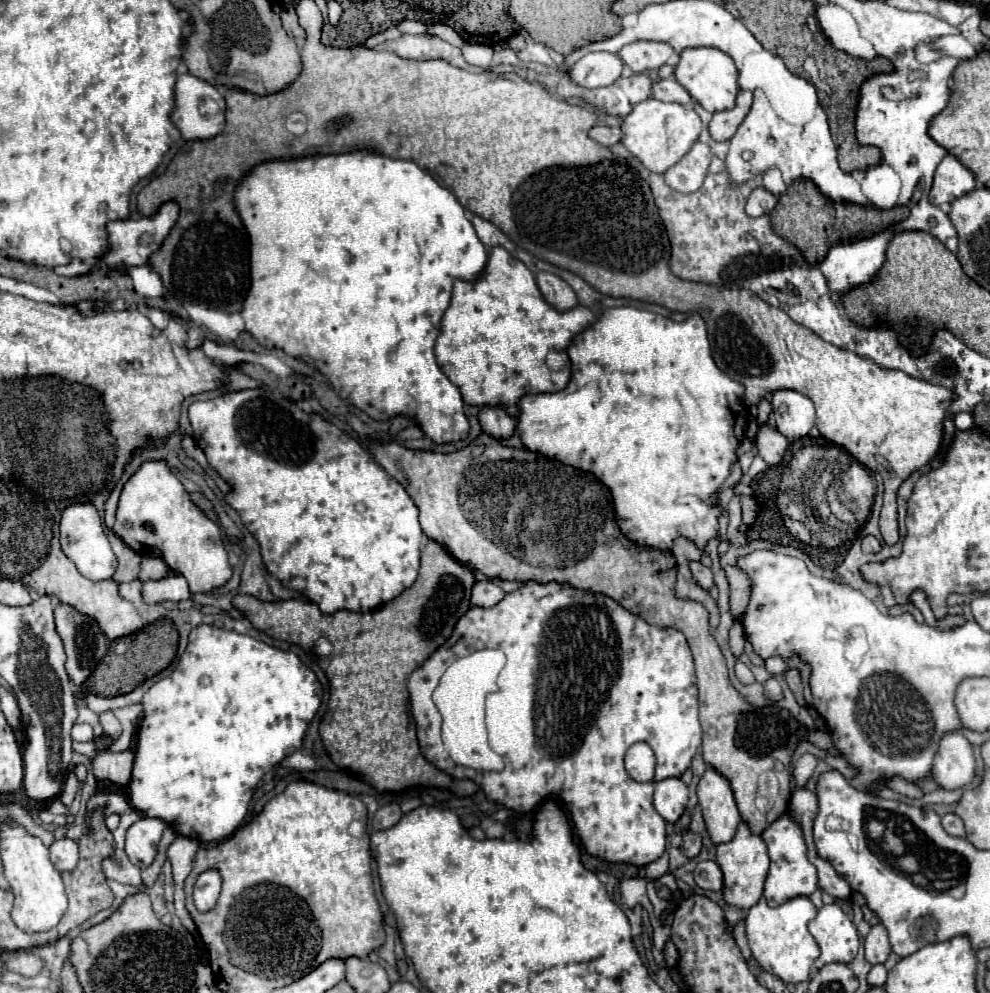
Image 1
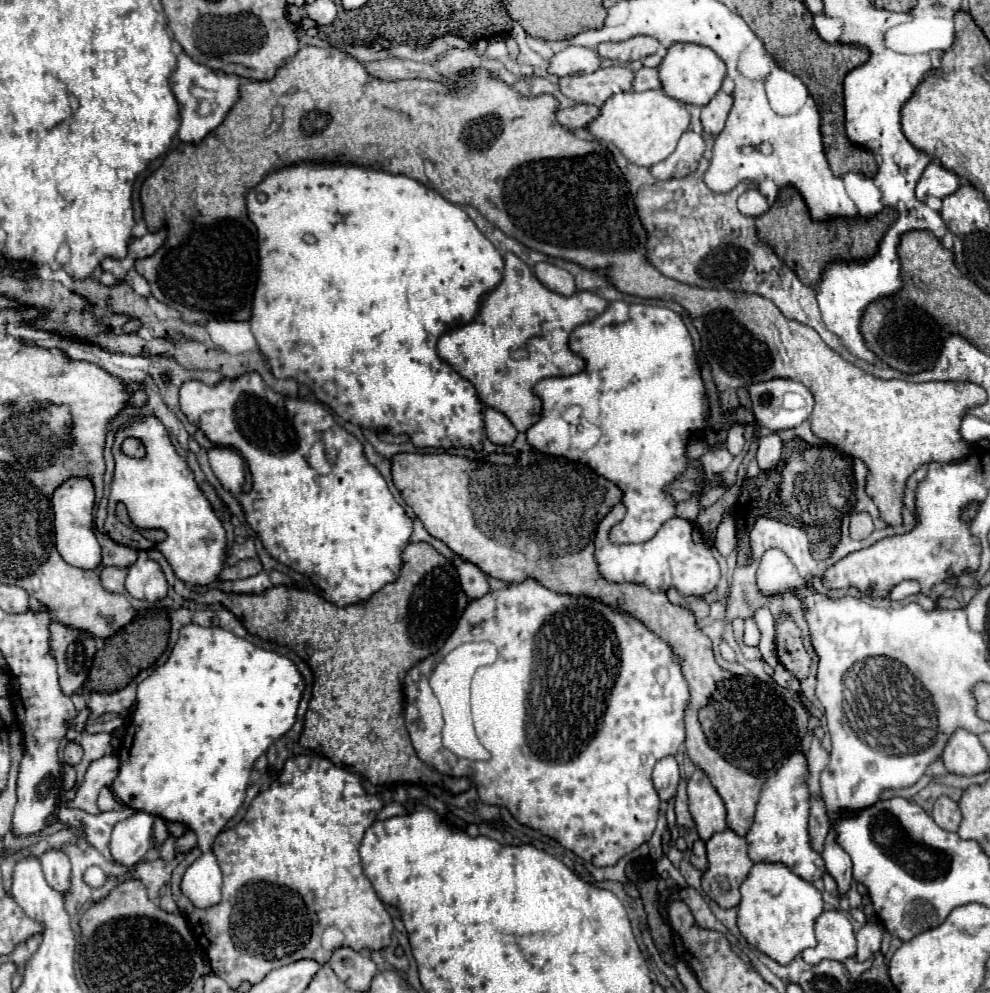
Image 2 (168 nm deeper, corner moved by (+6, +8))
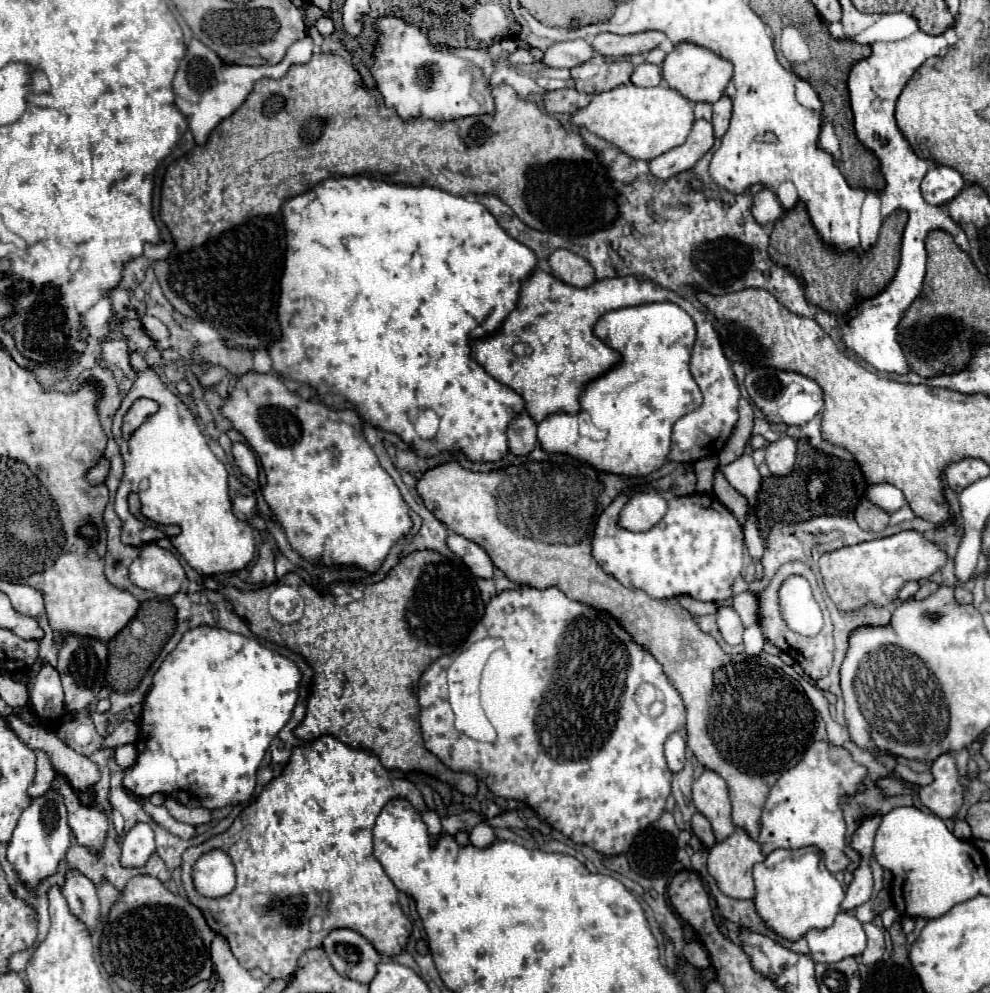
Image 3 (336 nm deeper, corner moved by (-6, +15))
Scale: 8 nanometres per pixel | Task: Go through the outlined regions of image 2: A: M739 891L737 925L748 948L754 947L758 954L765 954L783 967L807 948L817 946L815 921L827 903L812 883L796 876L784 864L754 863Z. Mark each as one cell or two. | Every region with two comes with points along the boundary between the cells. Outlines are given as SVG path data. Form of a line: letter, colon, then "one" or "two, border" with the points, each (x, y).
A: one

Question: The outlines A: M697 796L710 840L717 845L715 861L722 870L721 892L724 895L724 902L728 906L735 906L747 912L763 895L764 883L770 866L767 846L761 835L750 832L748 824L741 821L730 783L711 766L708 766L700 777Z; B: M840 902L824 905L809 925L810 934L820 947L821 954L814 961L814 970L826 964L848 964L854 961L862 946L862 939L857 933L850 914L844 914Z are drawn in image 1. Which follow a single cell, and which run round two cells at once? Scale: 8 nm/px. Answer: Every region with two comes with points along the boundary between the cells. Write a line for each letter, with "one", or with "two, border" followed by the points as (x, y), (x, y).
A: two, border (741, 821), (736, 826), (733, 837), (717, 845)
B: one

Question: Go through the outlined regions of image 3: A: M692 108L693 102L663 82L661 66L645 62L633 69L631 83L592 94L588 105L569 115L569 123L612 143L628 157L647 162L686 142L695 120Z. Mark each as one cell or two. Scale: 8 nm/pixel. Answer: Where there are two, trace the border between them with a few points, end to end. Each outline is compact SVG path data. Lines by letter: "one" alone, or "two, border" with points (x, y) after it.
A: two, border (663, 82), (647, 87), (631, 83)

